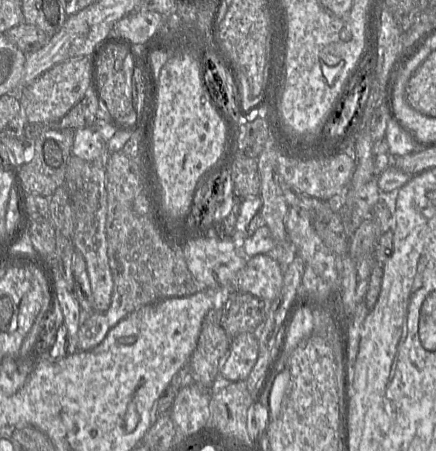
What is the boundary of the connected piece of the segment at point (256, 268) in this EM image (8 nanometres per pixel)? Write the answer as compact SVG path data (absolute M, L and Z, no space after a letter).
M258 254L247 259L238 278L237 291L270 302L279 296L282 285L283 274L278 262L268 255Z

